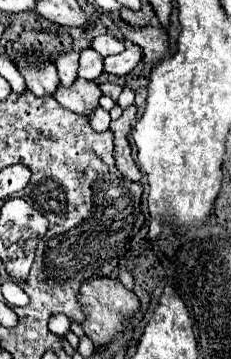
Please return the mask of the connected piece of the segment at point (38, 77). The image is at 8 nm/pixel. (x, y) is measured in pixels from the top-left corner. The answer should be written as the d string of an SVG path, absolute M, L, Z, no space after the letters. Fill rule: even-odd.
M16 56L16 66L20 70L20 74L26 80L26 86L30 92L34 92L36 96L44 98L44 96L54 96L58 86L60 86L60 78L56 74L56 66L54 64L28 64L26 66L26 58L24 56Z

